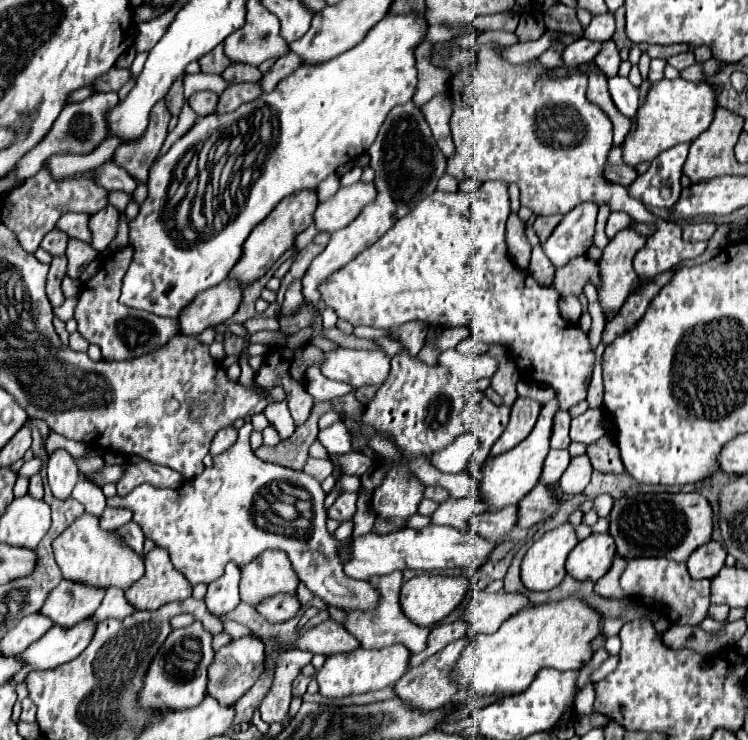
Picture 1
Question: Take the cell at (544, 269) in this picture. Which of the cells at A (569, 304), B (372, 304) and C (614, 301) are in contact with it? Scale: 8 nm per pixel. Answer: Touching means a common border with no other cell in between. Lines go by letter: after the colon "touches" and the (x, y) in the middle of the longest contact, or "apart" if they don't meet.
A: apart
B: touches (536, 280)
C: apart

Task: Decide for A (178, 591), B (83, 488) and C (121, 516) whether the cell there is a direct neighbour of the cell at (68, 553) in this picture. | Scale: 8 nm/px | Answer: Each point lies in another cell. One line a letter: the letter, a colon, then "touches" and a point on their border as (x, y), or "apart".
A: touches (142, 576)
B: touches (91, 513)
C: touches (102, 528)

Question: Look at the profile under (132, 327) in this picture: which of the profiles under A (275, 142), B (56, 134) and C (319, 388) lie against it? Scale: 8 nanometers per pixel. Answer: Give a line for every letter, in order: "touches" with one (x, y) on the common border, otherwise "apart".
A: touches (130, 306)
B: apart
C: apart

